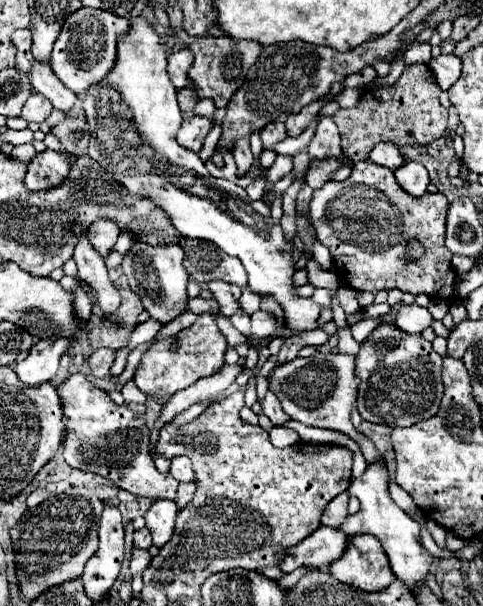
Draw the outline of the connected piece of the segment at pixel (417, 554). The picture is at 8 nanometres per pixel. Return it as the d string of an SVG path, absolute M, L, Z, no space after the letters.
M377 460L377 462L371 462L363 476L357 480L353 478L351 480L351 486L347 488L347 492L351 496L357 496L359 502L361 502L361 510L353 516L349 516L343 526L339 526L341 530L345 530L347 534L373 534L377 536L381 542L383 542L383 548L389 556L389 562L391 562L391 568L395 572L397 578L401 578L407 586L415 588L415 584L419 580L425 580L429 568L431 568L431 562L433 562L433 556L421 546L421 538L419 538L419 532L421 532L421 524L417 520L413 520L407 512L403 512L391 498L389 494L389 470L387 470L387 464Z

